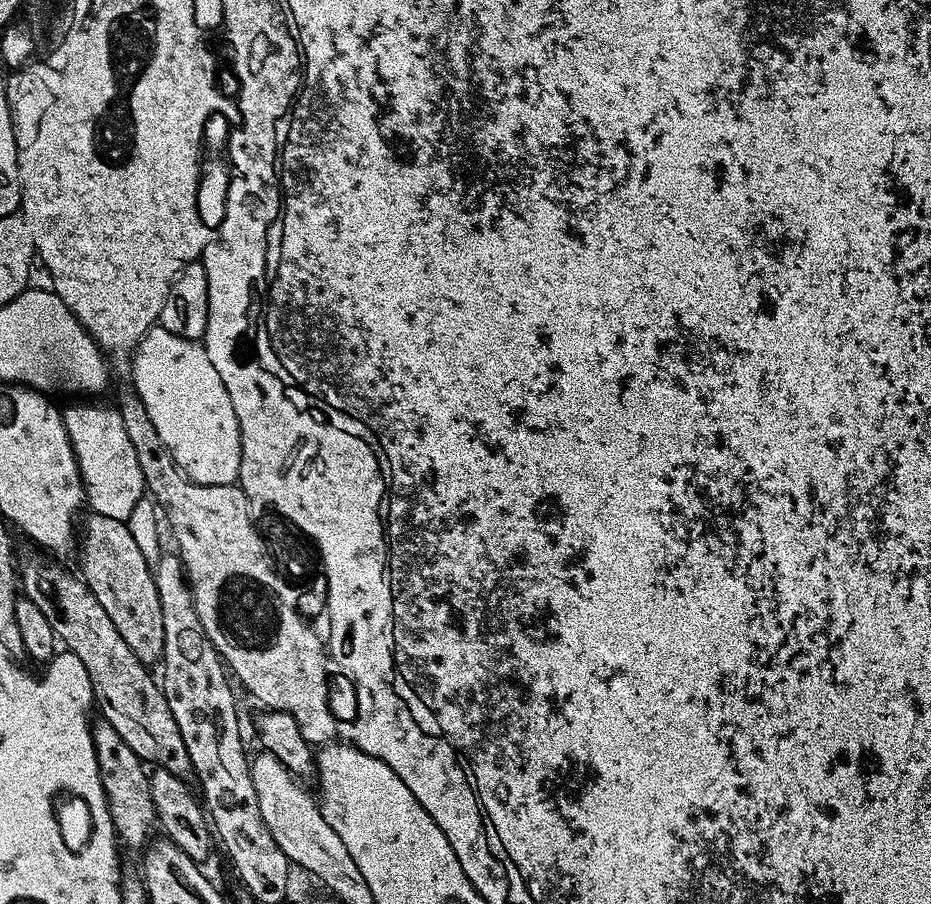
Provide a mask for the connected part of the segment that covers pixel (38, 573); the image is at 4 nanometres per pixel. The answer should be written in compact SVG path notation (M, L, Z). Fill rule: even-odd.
M27 547L16 552L23 595L42 610L56 633L57 641L67 651L74 653L82 666L86 666L86 674L90 674L92 683L92 695L102 720L121 735L122 741L145 765L154 764L157 769L164 769L182 780L195 781L196 771L192 769L186 742L182 742L182 730L178 730L178 722L174 722L174 714L170 714L163 687L157 677L155 680L148 673L151 672L149 665L143 664L134 650L126 646L122 634L118 634L114 622L110 622L110 614L102 610L102 602L94 598L92 591L75 571L67 572L60 565L63 563L49 558L41 549Z

